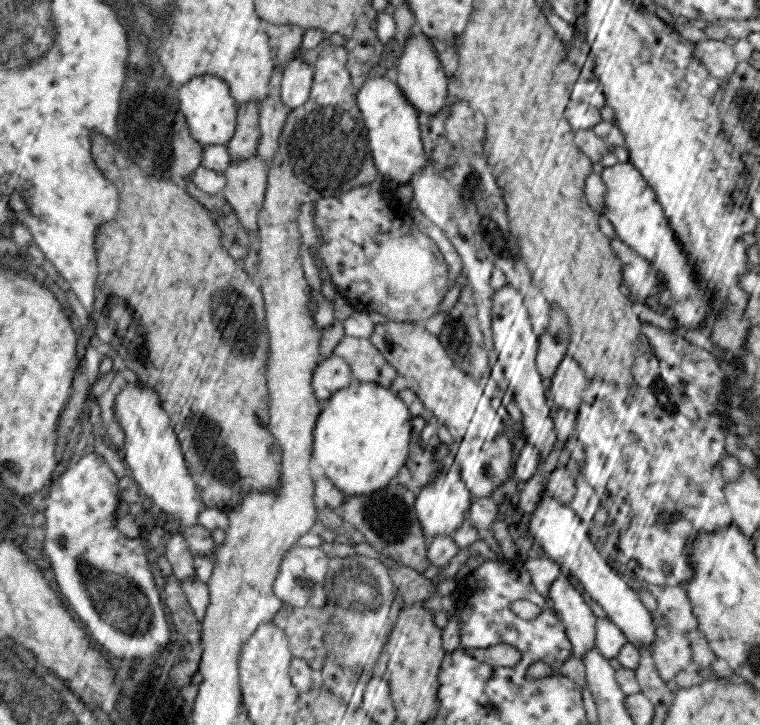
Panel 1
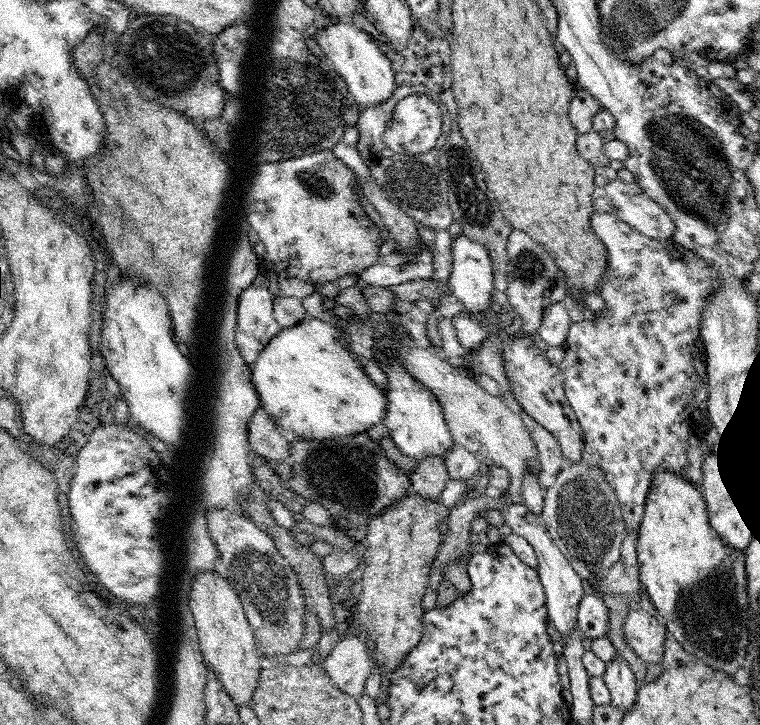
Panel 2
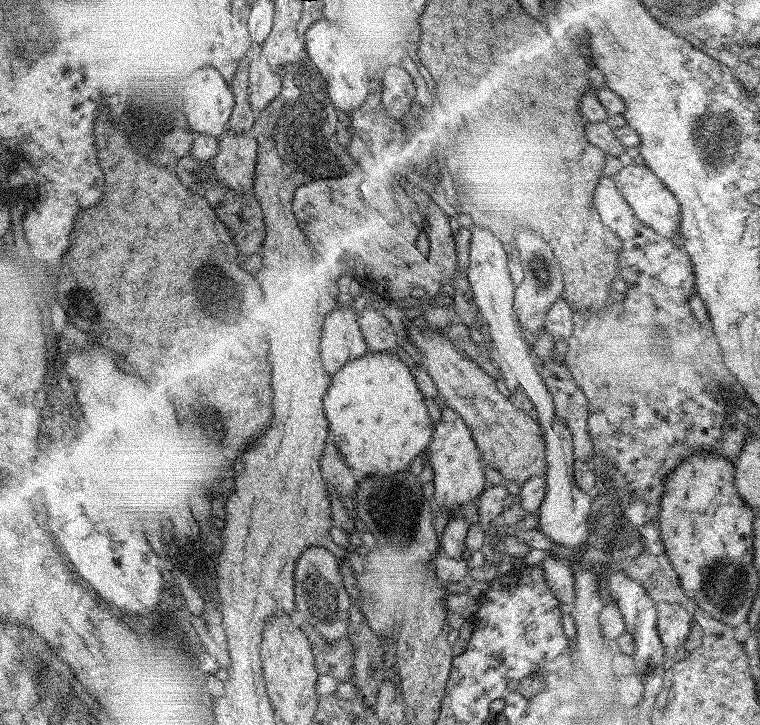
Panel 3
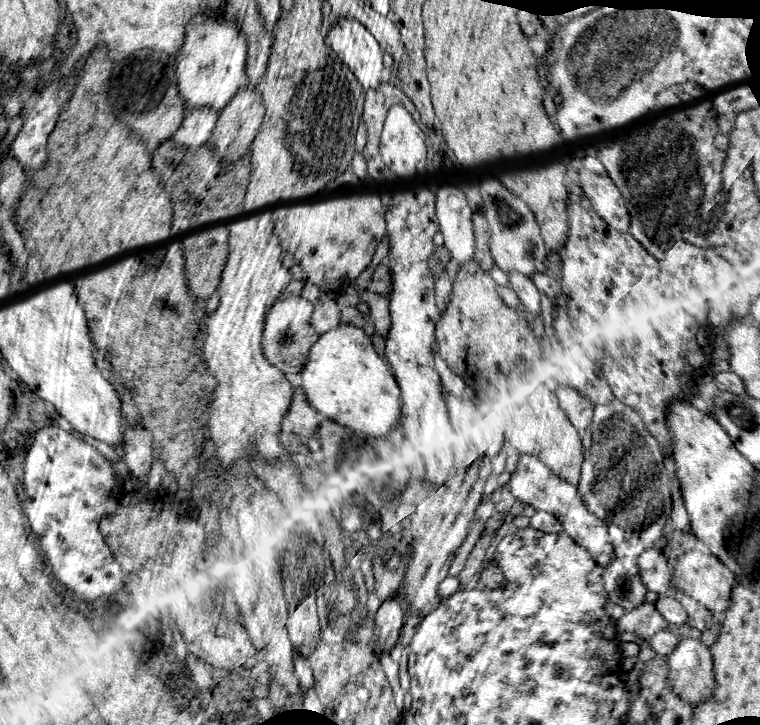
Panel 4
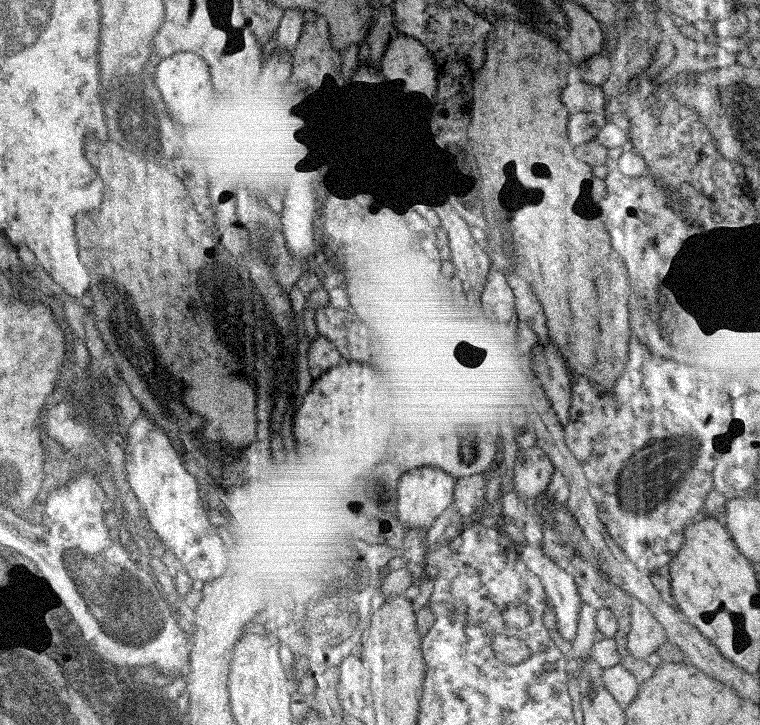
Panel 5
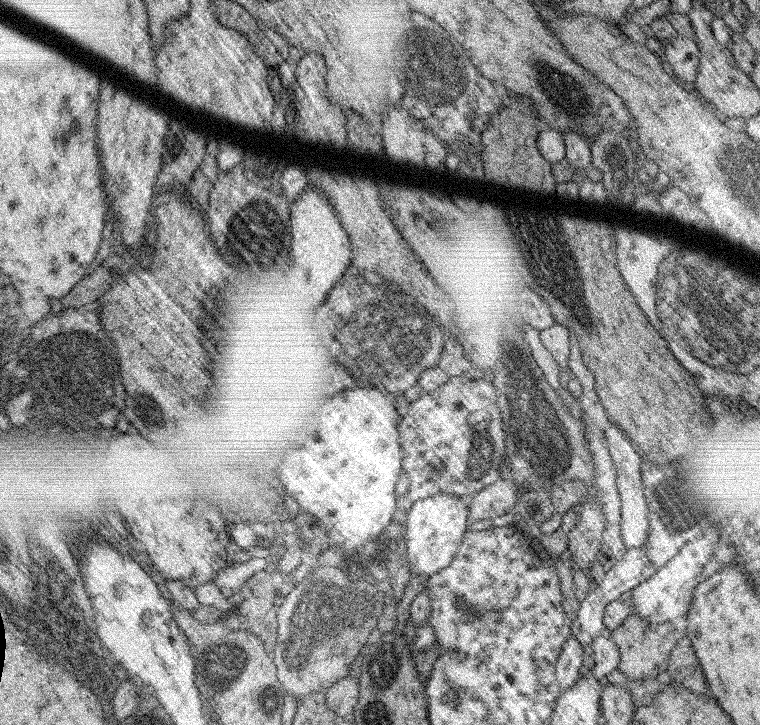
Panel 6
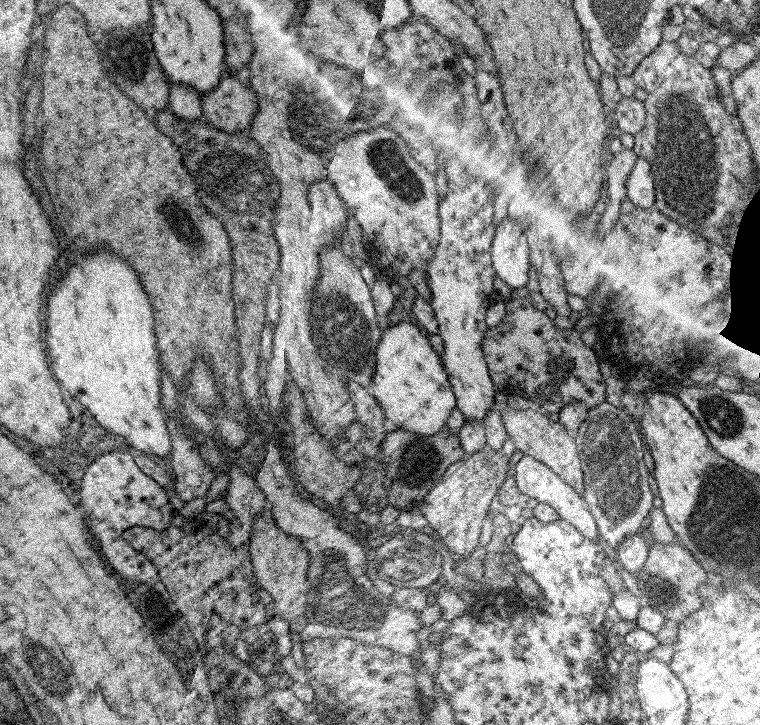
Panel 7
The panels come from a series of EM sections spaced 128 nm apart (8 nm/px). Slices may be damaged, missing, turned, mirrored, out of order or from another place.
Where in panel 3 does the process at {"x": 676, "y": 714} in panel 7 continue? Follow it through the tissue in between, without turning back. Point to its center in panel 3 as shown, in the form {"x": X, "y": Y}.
{"x": 640, "y": 613}

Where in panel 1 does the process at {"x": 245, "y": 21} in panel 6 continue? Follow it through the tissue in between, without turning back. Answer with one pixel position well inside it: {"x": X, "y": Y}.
{"x": 283, "y": 40}

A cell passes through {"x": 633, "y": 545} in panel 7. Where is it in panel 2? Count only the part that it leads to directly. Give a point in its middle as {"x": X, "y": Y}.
{"x": 592, "y": 614}

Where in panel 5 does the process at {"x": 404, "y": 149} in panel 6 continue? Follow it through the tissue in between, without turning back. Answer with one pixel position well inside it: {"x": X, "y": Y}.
{"x": 405, "y": 65}

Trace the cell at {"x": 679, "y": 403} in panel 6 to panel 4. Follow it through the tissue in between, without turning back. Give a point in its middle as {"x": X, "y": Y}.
{"x": 478, "y": 77}

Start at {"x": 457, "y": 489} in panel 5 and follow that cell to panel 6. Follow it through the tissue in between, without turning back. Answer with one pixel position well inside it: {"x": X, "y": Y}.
{"x": 498, "y": 498}

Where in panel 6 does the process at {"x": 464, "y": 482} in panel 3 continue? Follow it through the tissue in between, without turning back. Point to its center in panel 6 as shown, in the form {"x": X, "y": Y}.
{"x": 435, "y": 524}

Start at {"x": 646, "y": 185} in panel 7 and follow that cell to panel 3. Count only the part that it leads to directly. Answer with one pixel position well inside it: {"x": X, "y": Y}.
{"x": 655, "y": 206}

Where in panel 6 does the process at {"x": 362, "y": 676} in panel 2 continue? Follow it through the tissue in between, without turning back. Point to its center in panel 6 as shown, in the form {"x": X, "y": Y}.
{"x": 341, "y": 697}

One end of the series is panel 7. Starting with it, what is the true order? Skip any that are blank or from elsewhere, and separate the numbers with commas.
7, 4, 2, 3, 1, 5, 6

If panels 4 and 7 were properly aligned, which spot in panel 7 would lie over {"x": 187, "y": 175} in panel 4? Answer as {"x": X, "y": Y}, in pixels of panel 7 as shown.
{"x": 195, "y": 157}

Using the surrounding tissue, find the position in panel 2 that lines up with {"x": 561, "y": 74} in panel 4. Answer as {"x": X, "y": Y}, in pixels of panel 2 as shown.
{"x": 582, "y": 53}

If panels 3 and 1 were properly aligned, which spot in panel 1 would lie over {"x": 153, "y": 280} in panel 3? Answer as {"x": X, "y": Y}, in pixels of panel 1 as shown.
{"x": 171, "y": 285}

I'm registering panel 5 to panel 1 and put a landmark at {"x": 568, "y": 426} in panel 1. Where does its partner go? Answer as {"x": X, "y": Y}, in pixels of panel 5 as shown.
{"x": 549, "y": 394}

